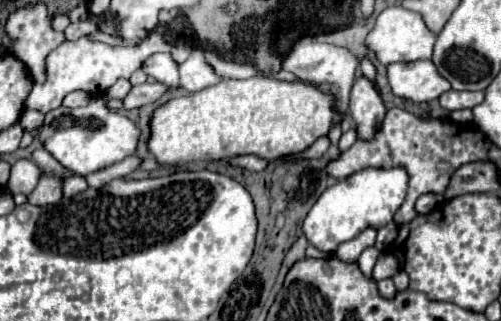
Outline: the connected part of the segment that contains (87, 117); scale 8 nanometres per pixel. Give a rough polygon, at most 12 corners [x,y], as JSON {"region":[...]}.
{"region":[[103,98],[61,106],[43,148],[79,176],[135,152],[135,122]]}

